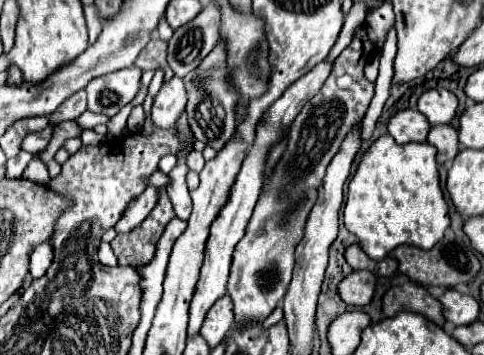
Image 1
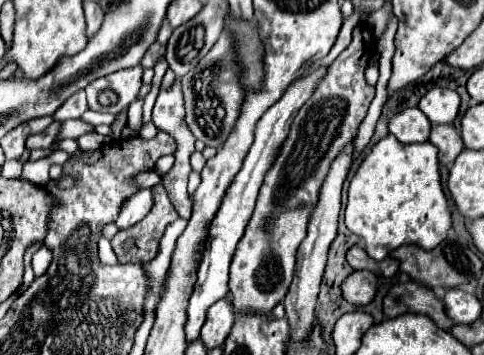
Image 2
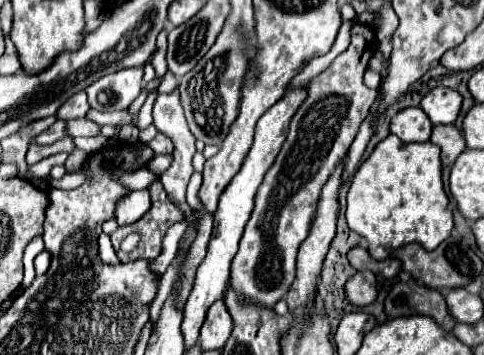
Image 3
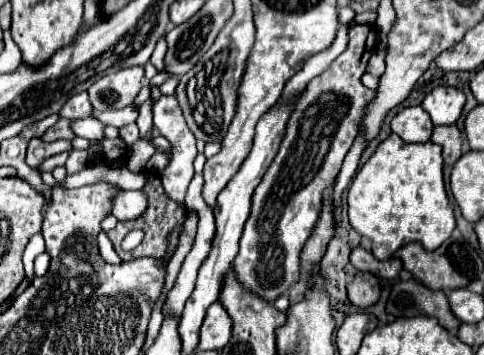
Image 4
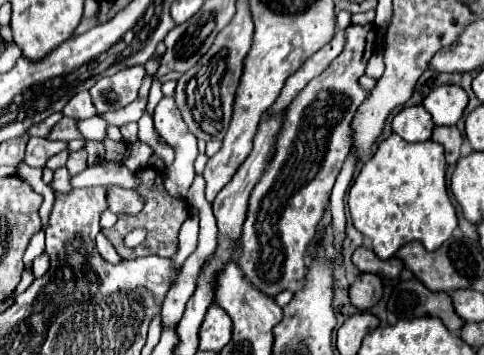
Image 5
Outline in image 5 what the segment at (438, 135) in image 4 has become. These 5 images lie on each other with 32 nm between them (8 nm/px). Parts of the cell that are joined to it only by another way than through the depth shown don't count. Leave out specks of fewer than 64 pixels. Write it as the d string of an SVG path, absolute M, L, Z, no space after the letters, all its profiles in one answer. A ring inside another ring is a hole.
M436 126L432 140L444 146L444 156L446 164L456 164L460 158L460 144L462 144L462 134L458 132L456 126Z

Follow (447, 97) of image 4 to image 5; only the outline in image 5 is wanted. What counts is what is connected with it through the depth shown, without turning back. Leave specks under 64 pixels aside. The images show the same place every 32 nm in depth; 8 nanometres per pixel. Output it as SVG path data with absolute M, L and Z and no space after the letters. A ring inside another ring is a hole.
M438 86L422 102L438 126L454 126L460 120L466 104L468 96L460 86Z

